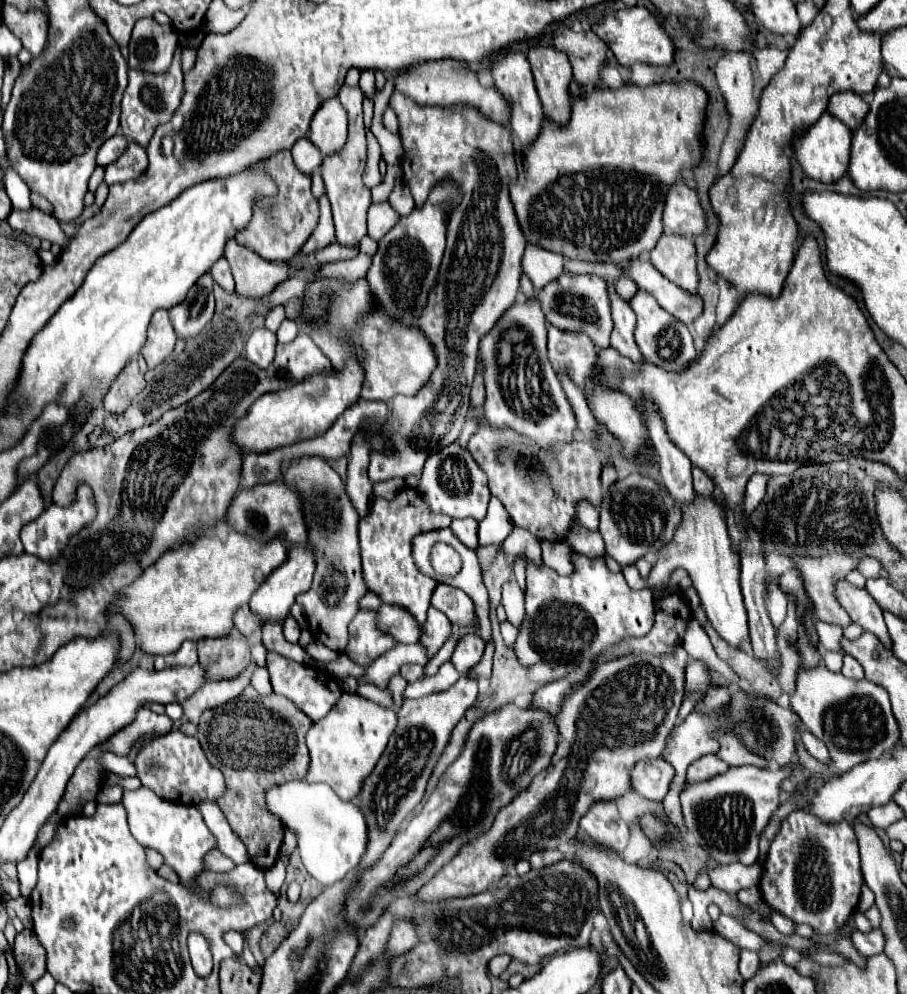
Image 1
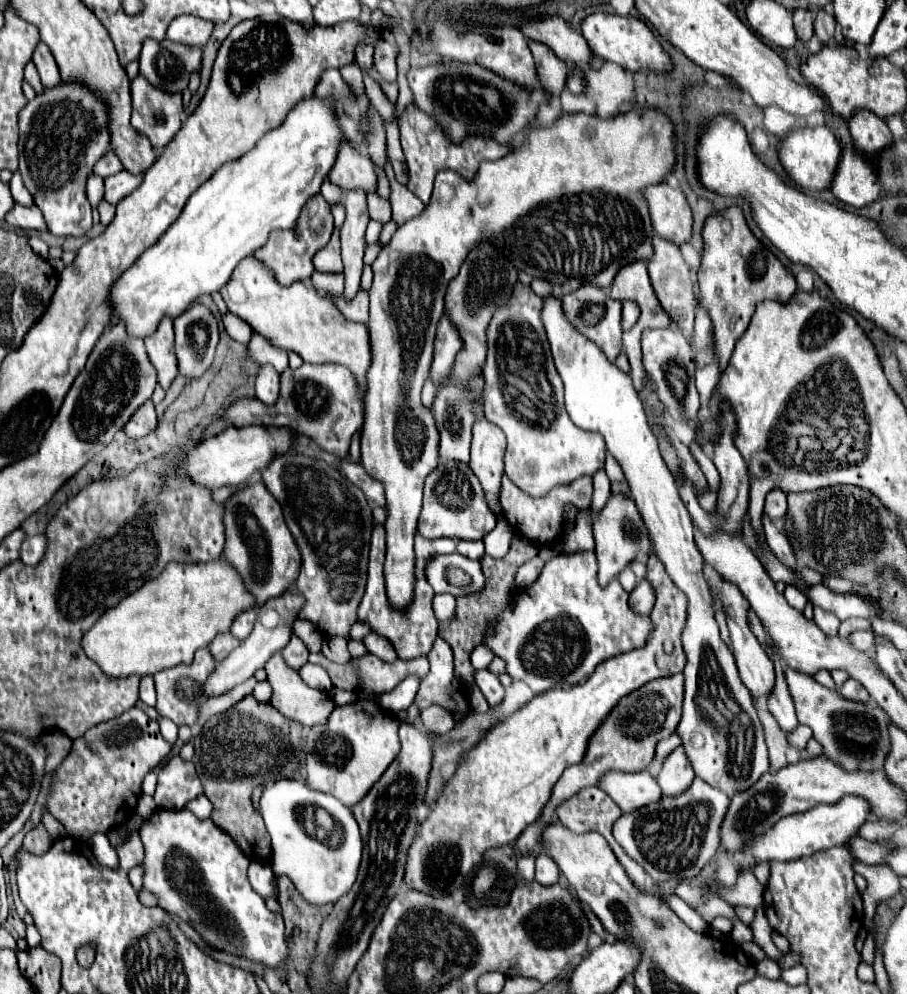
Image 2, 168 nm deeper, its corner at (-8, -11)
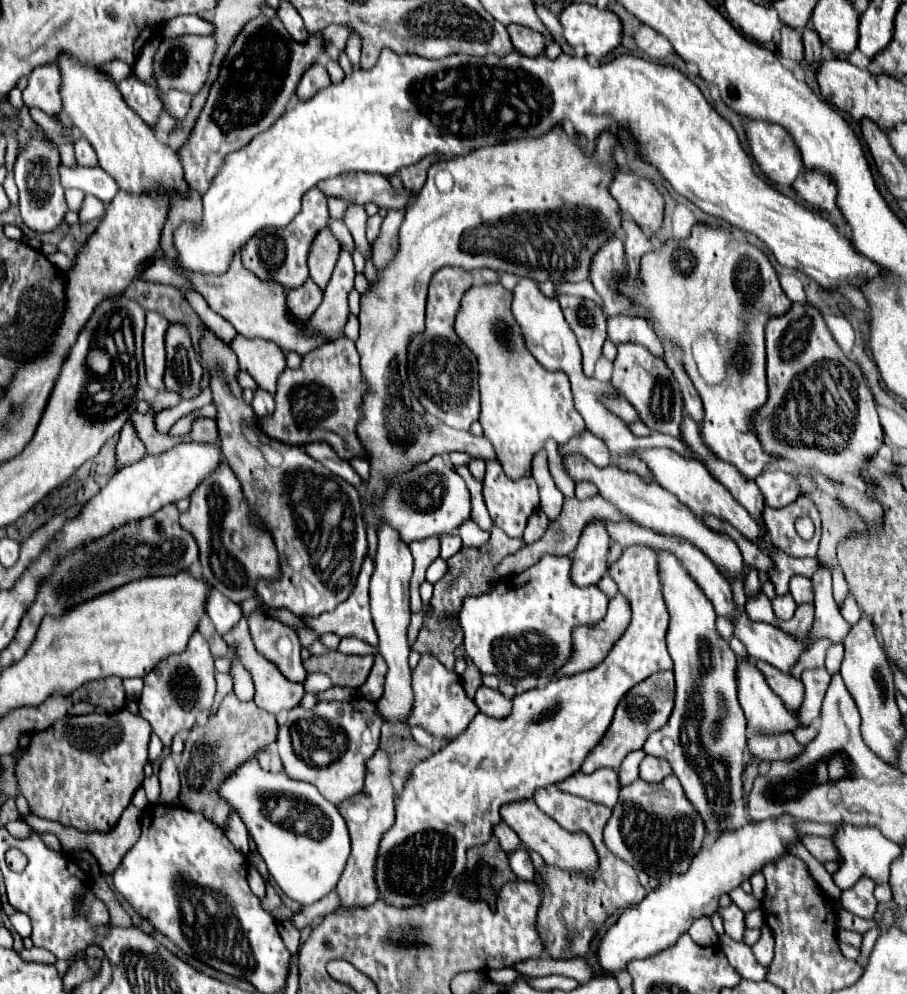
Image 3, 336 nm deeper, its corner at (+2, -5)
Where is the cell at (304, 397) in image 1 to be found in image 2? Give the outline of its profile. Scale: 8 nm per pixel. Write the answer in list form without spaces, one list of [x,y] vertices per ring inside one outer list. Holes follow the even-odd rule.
[[[228,427],[226,431],[222,431],[216,437],[204,437],[194,449],[190,449],[184,457],[184,469],[186,475],[214,491],[218,487],[240,487],[244,485],[252,473],[262,471],[276,455],[282,455],[286,451],[290,451],[292,445],[292,435],[290,429],[282,429],[282,427]]]

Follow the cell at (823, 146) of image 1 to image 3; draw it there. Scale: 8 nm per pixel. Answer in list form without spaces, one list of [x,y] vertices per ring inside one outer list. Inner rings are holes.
[[[748,121],[744,129],[752,155],[764,175],[774,183],[792,185],[804,169],[792,137],[780,125],[764,125],[764,121]]]

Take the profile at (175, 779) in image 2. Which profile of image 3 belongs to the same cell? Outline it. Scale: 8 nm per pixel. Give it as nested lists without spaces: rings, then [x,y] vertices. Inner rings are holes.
[[[158,775],[146,777],[144,779],[144,789],[146,789],[146,797],[150,803],[158,803],[160,801],[160,783],[158,783]]]

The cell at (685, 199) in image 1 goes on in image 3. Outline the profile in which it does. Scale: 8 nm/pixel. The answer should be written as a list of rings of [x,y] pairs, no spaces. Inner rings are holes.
[[[616,173],[614,181],[610,185],[610,193],[618,201],[622,213],[630,215],[646,235],[658,233],[662,229],[662,223],[664,223],[664,197],[652,181],[638,179],[638,175],[634,175],[634,173]]]

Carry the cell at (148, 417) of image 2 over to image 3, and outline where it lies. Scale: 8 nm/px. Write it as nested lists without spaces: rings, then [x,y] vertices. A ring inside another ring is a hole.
[[[126,421],[124,429],[120,431],[120,441],[118,441],[118,447],[116,447],[118,465],[120,465],[120,467],[132,465],[132,463],[140,461],[144,455],[146,455],[144,443],[140,441],[140,437],[138,437],[132,421]]]

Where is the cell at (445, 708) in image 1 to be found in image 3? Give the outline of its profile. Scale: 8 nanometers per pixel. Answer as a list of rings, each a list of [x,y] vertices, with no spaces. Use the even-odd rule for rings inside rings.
[[[378,749],[366,765],[368,773],[366,773],[364,789],[358,795],[348,797],[338,805],[340,815],[344,817],[352,839],[352,853],[336,887],[340,897],[340,909],[364,907],[380,899],[380,891],[376,889],[376,857],[380,849],[380,837],[384,837],[384,833],[396,823],[396,793],[392,785],[390,765],[392,765],[390,753],[386,749]]]

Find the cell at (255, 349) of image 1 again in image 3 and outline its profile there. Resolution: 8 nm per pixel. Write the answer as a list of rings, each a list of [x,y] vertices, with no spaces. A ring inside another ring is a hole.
[[[258,387],[258,389],[254,391],[252,409],[254,409],[254,413],[256,413],[256,415],[260,415],[260,417],[270,415],[270,413],[274,411],[274,399],[272,399],[268,393],[264,393],[264,389],[260,389],[260,387]]]

